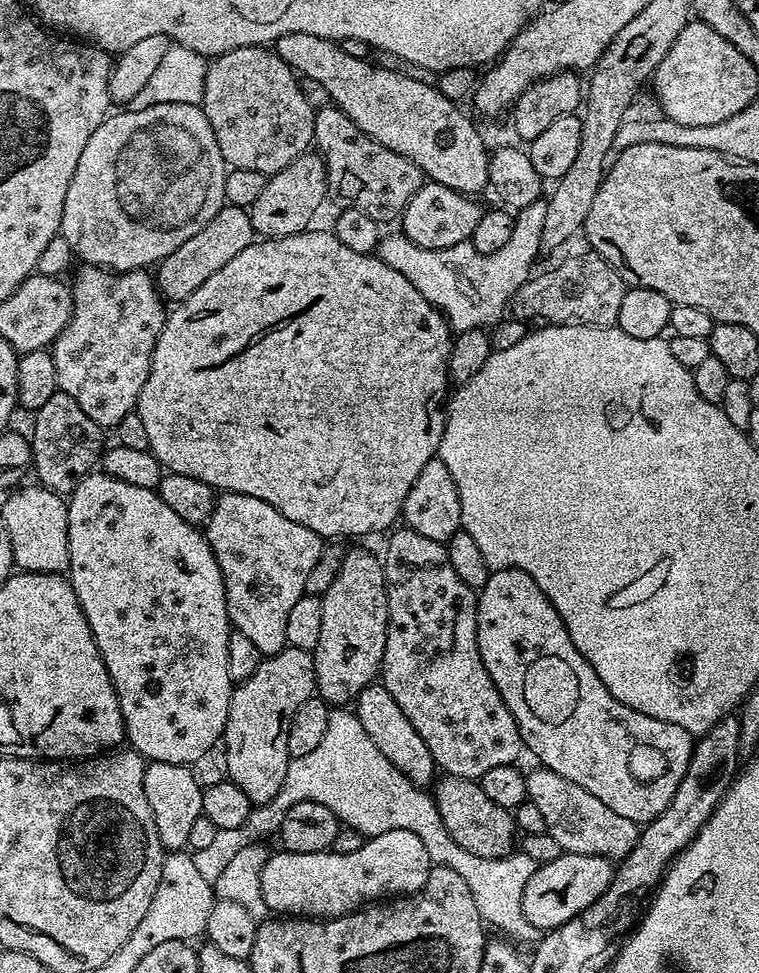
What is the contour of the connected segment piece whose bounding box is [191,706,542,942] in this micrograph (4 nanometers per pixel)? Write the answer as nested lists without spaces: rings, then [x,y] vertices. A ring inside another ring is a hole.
[[[336,706],[332,708],[330,723],[327,724],[322,742],[310,754],[289,759],[282,790],[274,794],[270,803],[255,805],[246,822],[234,830],[218,828],[213,840],[203,850],[192,852],[191,856],[202,877],[215,882],[218,874],[222,874],[222,869],[230,863],[230,858],[238,854],[238,850],[267,841],[267,836],[275,837],[279,833],[282,818],[286,818],[286,810],[290,810],[290,806],[298,802],[322,802],[322,806],[334,810],[343,827],[358,830],[366,838],[386,834],[386,830],[410,830],[418,834],[433,865],[458,870],[462,882],[470,886],[470,894],[474,894],[474,906],[478,906],[478,914],[485,925],[492,927],[493,924],[502,931],[499,933],[516,942],[539,941],[541,929],[535,928],[522,910],[526,882],[530,882],[538,867],[534,858],[526,858],[526,854],[519,850],[502,858],[478,858],[478,854],[462,850],[462,846],[450,838],[446,826],[442,826],[435,799],[424,792],[427,791],[406,778],[406,774],[402,774],[402,770],[398,770],[398,766],[389,762],[382,755],[382,750],[370,742],[355,711]]]

